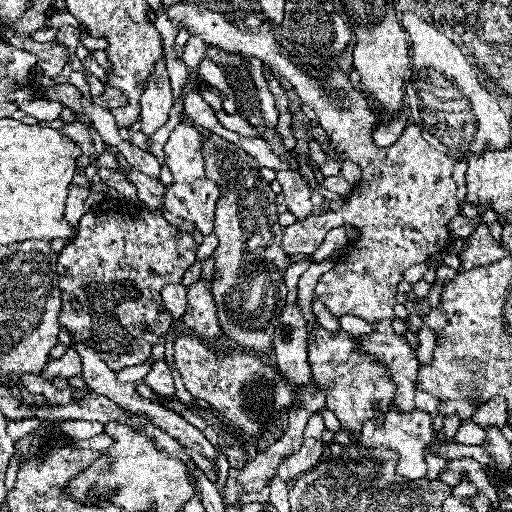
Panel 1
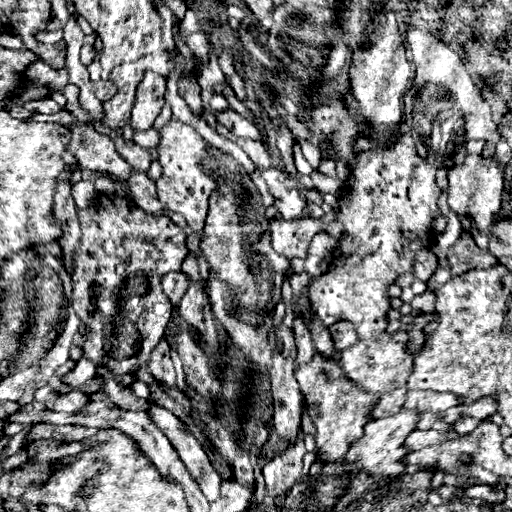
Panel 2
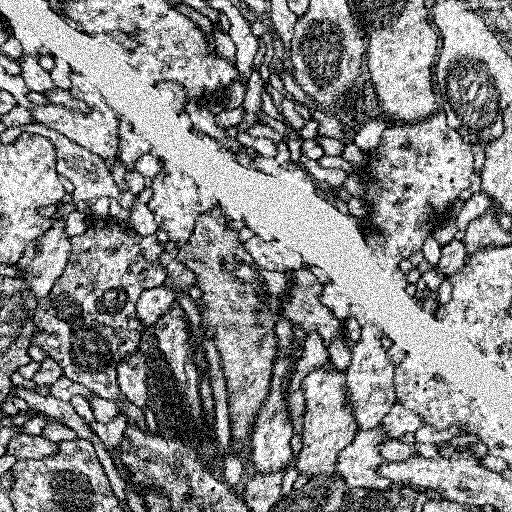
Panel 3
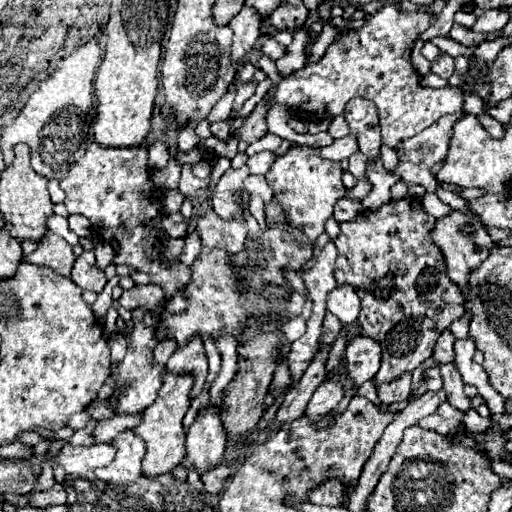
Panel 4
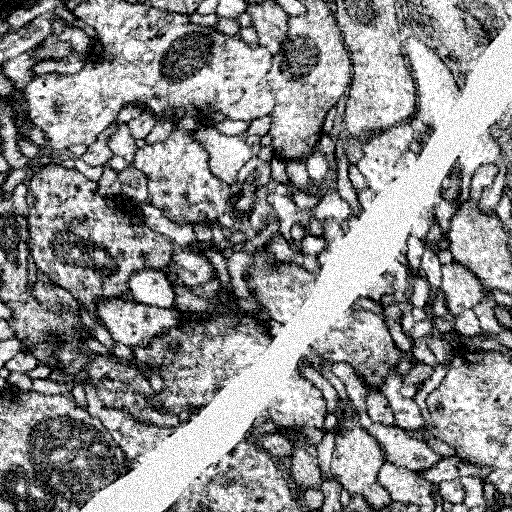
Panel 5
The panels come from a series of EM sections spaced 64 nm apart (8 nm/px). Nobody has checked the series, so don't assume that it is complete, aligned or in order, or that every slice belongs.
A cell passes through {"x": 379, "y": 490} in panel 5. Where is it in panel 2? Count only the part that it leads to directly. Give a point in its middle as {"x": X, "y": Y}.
{"x": 341, "y": 413}

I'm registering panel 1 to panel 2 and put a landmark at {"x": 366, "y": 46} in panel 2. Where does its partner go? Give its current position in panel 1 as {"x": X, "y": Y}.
{"x": 368, "y": 35}

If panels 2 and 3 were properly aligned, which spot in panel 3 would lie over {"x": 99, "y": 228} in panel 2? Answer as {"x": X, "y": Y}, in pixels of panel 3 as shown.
{"x": 88, "y": 252}

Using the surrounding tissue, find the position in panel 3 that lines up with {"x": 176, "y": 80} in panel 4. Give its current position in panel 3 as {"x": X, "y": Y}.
{"x": 348, "y": 72}

